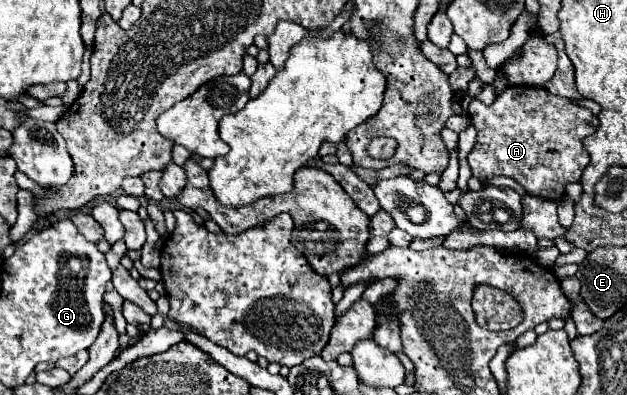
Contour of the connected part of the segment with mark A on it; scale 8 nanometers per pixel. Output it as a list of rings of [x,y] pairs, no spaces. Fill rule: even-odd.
[[[508,86],[502,94],[496,96],[492,106],[484,106],[478,100],[472,100],[468,108],[474,108],[474,124],[478,130],[478,140],[470,154],[466,156],[472,176],[482,184],[494,176],[508,176],[516,180],[528,194],[540,196],[546,200],[560,202],[568,182],[580,180],[582,170],[588,166],[588,152],[582,148],[582,138],[592,134],[598,128],[598,118],[576,102],[570,102],[562,96],[546,92],[546,88],[532,86]]]

